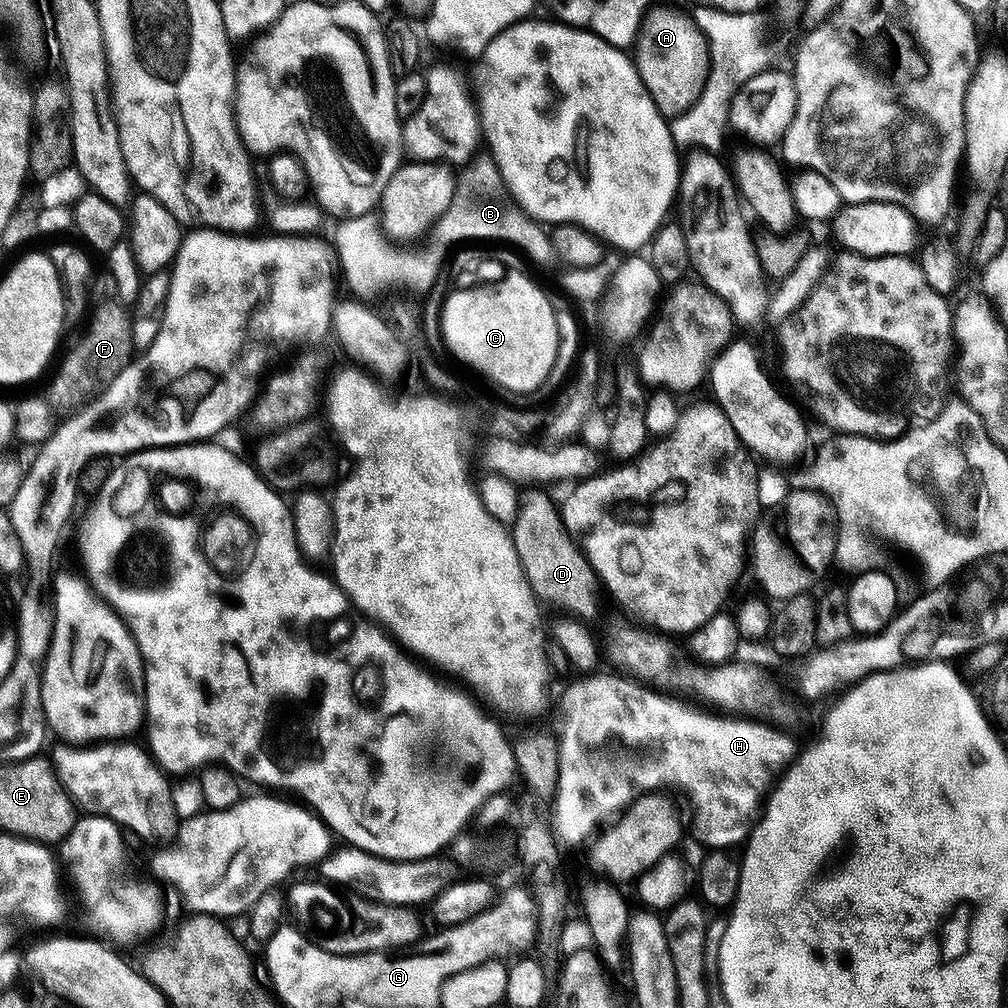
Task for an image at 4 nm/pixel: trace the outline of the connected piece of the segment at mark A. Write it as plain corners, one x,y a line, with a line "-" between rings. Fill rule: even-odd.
649,7
636,34
634,63
657,110
673,118
698,102
708,74
708,40
688,12
680,8

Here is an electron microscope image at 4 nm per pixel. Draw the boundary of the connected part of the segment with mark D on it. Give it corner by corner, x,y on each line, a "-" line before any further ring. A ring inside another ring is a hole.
526,486
517,495
516,517
510,528
515,553
539,601
550,600
575,617
590,622
598,612
598,577
564,527
559,507
543,490
540,486

